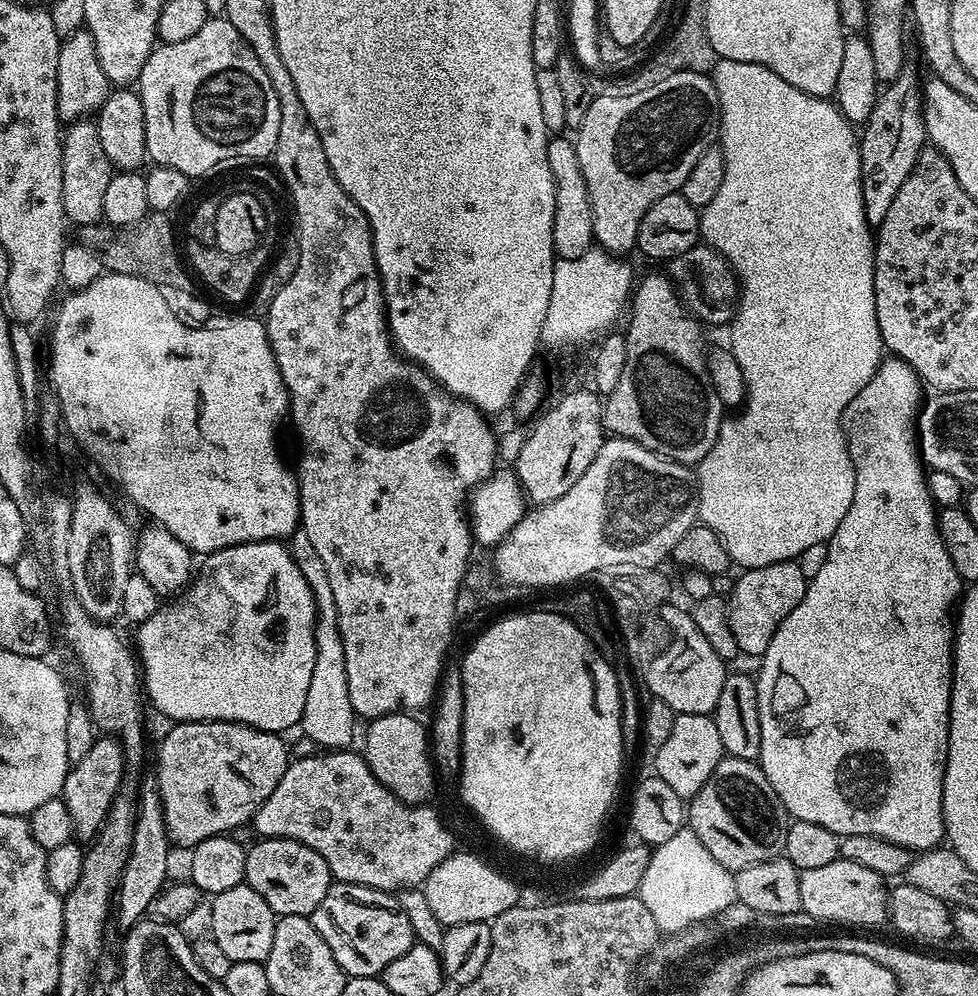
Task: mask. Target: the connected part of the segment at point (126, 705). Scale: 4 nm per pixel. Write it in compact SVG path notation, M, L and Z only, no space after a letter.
M69 598L60 608L60 620L64 623L64 638L72 647L76 660L82 671L88 675L87 707L92 714L92 723L101 733L120 741L124 748L124 759L129 765L140 764L144 760L144 704L146 708L146 692L142 687L142 672L138 667L137 657L133 649L112 629L108 622L96 620L86 612L75 598Z

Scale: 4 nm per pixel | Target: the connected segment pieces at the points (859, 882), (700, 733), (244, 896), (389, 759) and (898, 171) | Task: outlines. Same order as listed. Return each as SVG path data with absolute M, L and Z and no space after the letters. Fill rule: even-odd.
M835 860L830 866L818 866L818 870L806 870L800 872L798 882L798 894L802 894L801 909L808 915L812 915L818 922L829 920L832 924L880 924L888 920L888 893L884 888L885 877L879 876L874 870L866 866L858 866L858 862L849 860Z
M679 714L670 730L670 738L666 738L666 742L655 749L654 772L662 778L662 782L666 782L666 786L670 786L670 790L674 790L674 794L688 802L698 794L698 790L702 790L702 786L706 786L706 778L714 774L714 766L718 766L725 755L718 726L711 715Z
M239 884L230 890L222 890L211 897L212 927L210 935L222 946L226 958L238 962L263 962L274 946L274 926L278 919L270 910L266 898L249 884Z
M407 711L391 712L386 716L380 716L367 725L368 733L364 736L364 748L362 755L365 762L370 766L374 778L382 782L403 804L427 805L428 800L436 792L437 769L434 767L433 753L430 751L430 732L420 720L415 720L415 715Z
M905 66L897 80L877 95L874 110L859 133L862 206L874 230L879 228L882 218L886 218L898 190L902 190L902 182L906 182L910 170L914 170L918 162L920 151L926 147L921 95L922 76L911 66Z

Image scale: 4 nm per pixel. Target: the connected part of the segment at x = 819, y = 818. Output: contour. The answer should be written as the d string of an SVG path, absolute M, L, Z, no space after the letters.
M888 358L881 363L872 381L862 386L862 390L858 390L854 398L850 398L844 411L842 427L844 437L848 439L848 453L856 471L854 502L850 502L846 518L842 518L838 530L834 530L834 534L826 542L828 549L826 562L822 562L822 570L818 570L818 574L814 574L814 578L809 580L802 602L798 602L798 606L790 610L782 626L778 626L778 630L772 635L770 646L759 661L760 676L755 677L758 718L762 730L762 750L758 763L770 786L774 786L774 794L778 794L789 817L792 820L814 822L814 826L826 826L826 830L839 837L854 834L877 836L880 840L898 845L899 848L907 848L912 854L927 852L945 839L942 782L946 774L948 715L952 697L952 611L962 596L962 581L958 570L954 570L954 562L950 562L950 554L940 537L936 525L938 508L933 501L932 491L928 489L926 468L920 458L916 434L916 418L922 407L920 388L922 389L920 377L905 360Z

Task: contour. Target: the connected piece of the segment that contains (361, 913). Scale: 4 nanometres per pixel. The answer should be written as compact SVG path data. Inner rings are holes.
M334 882L310 919L318 934L326 938L326 946L330 946L340 969L349 977L379 977L394 958L402 958L414 943L410 918L400 909L399 899L377 888Z

